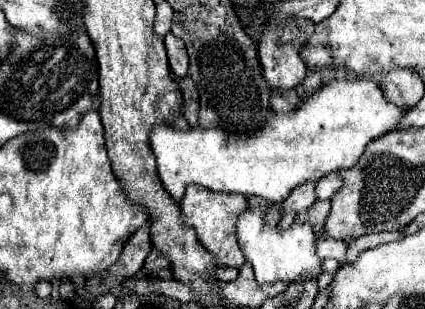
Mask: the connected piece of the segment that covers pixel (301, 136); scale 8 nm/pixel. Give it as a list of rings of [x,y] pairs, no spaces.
[[[367,78],[357,80],[333,80],[319,88],[309,98],[301,100],[299,106],[287,114],[271,114],[269,120],[261,126],[261,130],[253,136],[239,136],[223,132],[223,128],[187,128],[177,130],[167,124],[155,124],[149,136],[149,146],[153,156],[157,156],[157,172],[161,184],[171,184],[169,194],[175,202],[183,200],[185,188],[189,184],[199,184],[213,192],[227,192],[227,194],[241,194],[245,198],[261,196],[269,202],[283,202],[289,192],[303,182],[319,182],[321,178],[329,176],[331,172],[349,170],[361,154],[365,146],[387,132],[399,128],[401,118],[405,116],[405,108],[397,104],[389,104],[381,88]]]

